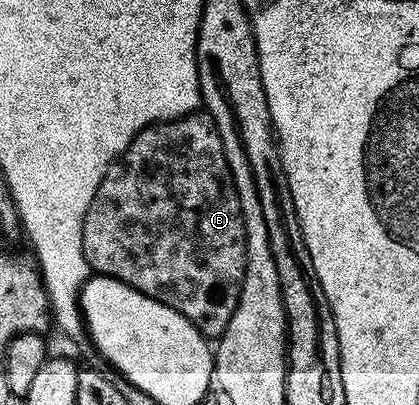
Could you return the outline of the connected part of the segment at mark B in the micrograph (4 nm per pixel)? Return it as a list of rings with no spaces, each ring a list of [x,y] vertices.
[[[207,113],[183,115],[180,119],[171,119],[165,123],[152,123],[136,134],[134,141],[130,141],[127,149],[108,167],[94,193],[94,201],[90,201],[90,209],[86,209],[86,217],[82,221],[82,249],[89,268],[95,274],[105,275],[130,285],[146,297],[182,313],[186,321],[193,323],[205,339],[219,340],[224,334],[226,325],[230,325],[230,317],[234,317],[240,300],[240,290],[244,284],[244,274],[248,264],[248,234],[244,228],[244,210],[240,204],[240,195],[236,191],[236,182],[232,179],[232,170],[226,161],[222,137],[211,115]]]

